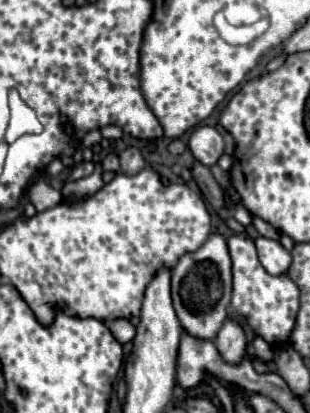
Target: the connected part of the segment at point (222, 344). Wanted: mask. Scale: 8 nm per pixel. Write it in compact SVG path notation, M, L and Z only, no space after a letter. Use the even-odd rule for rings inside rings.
M225 321L223 327L219 329L217 337L213 339L219 355L223 357L223 361L231 363L231 365L239 365L245 359L245 347L247 347L247 339L243 333L243 327L237 321Z

